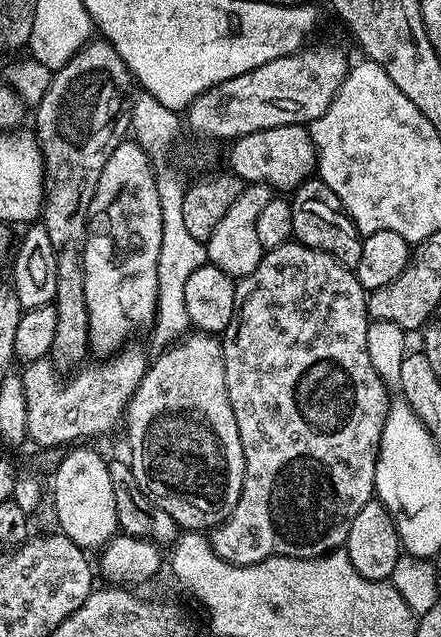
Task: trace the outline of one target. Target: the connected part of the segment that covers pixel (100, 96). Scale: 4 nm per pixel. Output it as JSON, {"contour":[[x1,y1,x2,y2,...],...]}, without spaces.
{"contour":[[94,37,68,65,53,72,48,91,33,112,33,130,46,170,46,198,40,223,52,240,52,249,56,249,56,297,52,304,56,309,56,338,52,340,49,358,59,364,74,363,88,351,90,326,82,268,88,209,112,149,127,138,135,91,136,84,120,53,105,39]]}

